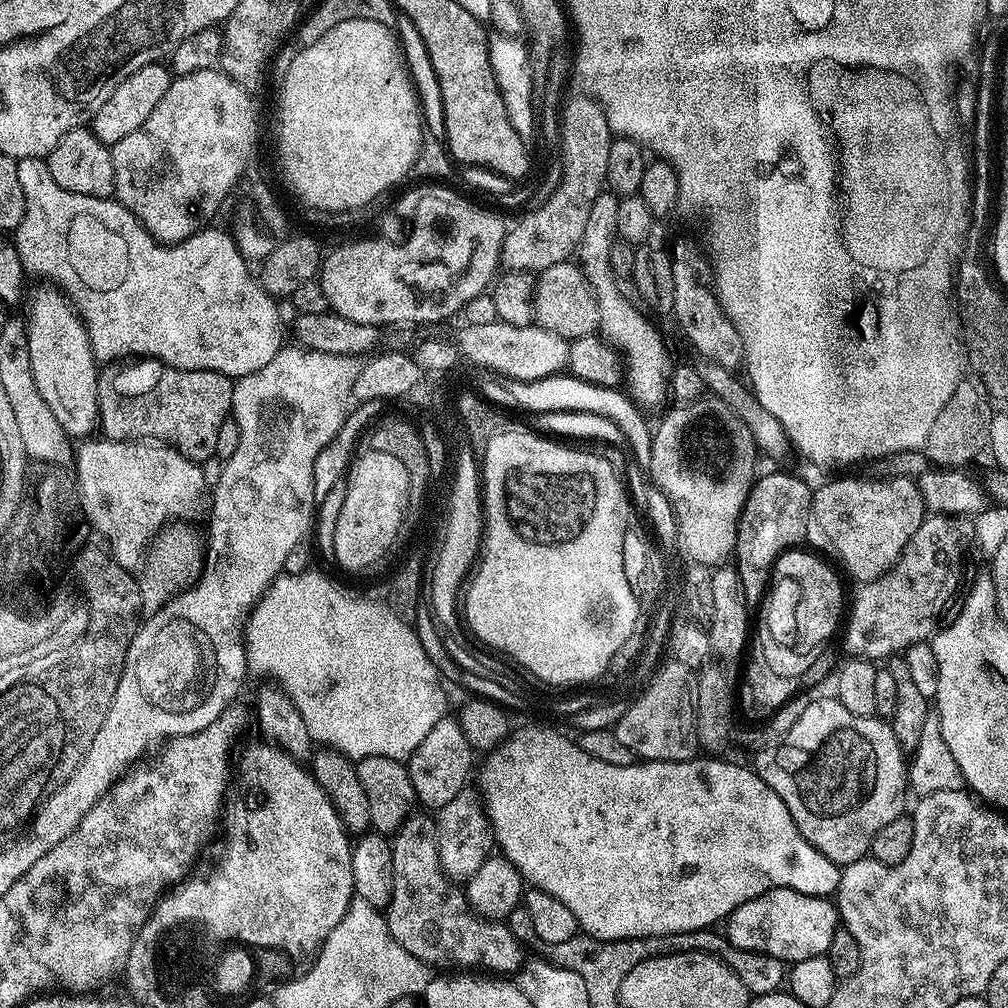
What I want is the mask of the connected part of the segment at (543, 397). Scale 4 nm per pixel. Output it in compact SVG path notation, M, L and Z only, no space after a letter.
M571 374L547 376L546 378L542 378L542 381L544 381L544 384L537 384L535 380L505 379L503 381L505 397L509 401L512 401L516 396L520 396L520 400L524 400L520 408L528 412L545 412L545 414L551 414L560 411L578 411L593 412L594 414L603 416L609 425L614 426L614 424L617 424L620 427L621 434L628 439L628 444L632 447L632 452L630 450L631 459L640 468L644 470L651 469L653 429L650 427L650 424L648 428L647 422L644 421L643 414L645 415L645 413L641 411L631 395L614 388L594 386L590 382L580 380L577 376Z

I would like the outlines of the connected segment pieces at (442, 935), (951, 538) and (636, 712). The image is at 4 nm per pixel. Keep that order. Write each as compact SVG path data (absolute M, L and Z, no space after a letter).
M431 815L408 818L396 829L391 837L392 853L394 854L394 886L388 899L386 919L388 929L393 938L414 958L423 964L435 966L440 970L483 970L488 974L519 973L525 967L524 948L520 940L507 928L507 923L498 920L488 920L485 916L472 909L463 887L460 888L455 879L445 872L440 864L438 838L436 837L436 822Z
M925 515L922 526L918 528L891 572L859 585L860 593L850 600L850 615L846 620L848 633L844 636L844 644L852 651L849 653L853 657L884 662L903 653L912 644L925 643L937 631L936 611L940 608L940 599L948 587L956 588L960 584L960 544L968 544L976 536L976 528L972 524L975 523L971 516Z
M668 665L657 673L656 684L630 713L623 713L614 731L618 742L641 761L697 759L700 740L696 736L696 698L693 669Z

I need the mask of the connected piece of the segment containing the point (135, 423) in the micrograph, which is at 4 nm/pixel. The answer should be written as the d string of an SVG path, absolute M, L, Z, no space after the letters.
M147 358L105 368L98 376L98 428L107 439L163 440L197 462L215 457L218 430L232 411L233 377L210 370L182 370Z

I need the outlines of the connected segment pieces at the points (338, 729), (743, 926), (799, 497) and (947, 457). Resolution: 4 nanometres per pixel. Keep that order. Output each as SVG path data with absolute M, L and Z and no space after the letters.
M315 570L303 572L297 576L287 574L277 576L256 603L252 615L248 617L244 638L244 649L248 652L249 669L253 673L269 672L270 675L276 676L277 680L275 681L288 693L294 706L298 706L298 714L302 714L302 718L306 721L306 730L310 730L313 741L320 746L337 748L339 752L349 756L354 762L375 756L407 762L414 754L414 750L418 750L418 746L422 746L422 741L426 739L426 734L430 734L430 729L449 711L448 696L444 693L445 681L434 666L434 662L430 662L426 650L422 650L420 633L416 631L415 627L412 624L402 622L402 618L393 614L387 603L381 602L379 604L378 601L367 600L364 596L351 596L350 593L343 592L330 577L323 576L322 573L315 572Z
M771 888L758 898L750 898L750 902L742 902L738 910L730 913L726 921L728 941L742 950L770 954L770 958L778 958L785 965L791 966L806 958L814 958L827 953L830 942L834 942L834 934L841 923L840 914L831 899L822 896L807 896L798 890L789 888Z
M768 472L753 483L746 502L740 511L736 527L736 550L734 567L740 575L740 591L749 606L763 601L774 576L776 560L783 552L795 549L804 540L810 528L812 516L812 493L804 480L788 472Z
M965 378L958 382L958 390L950 394L950 402L942 406L938 418L934 418L934 426L930 426L930 434L922 449L933 465L941 468L963 469L981 451L988 446L990 422L994 415L994 404L986 391L974 378Z

